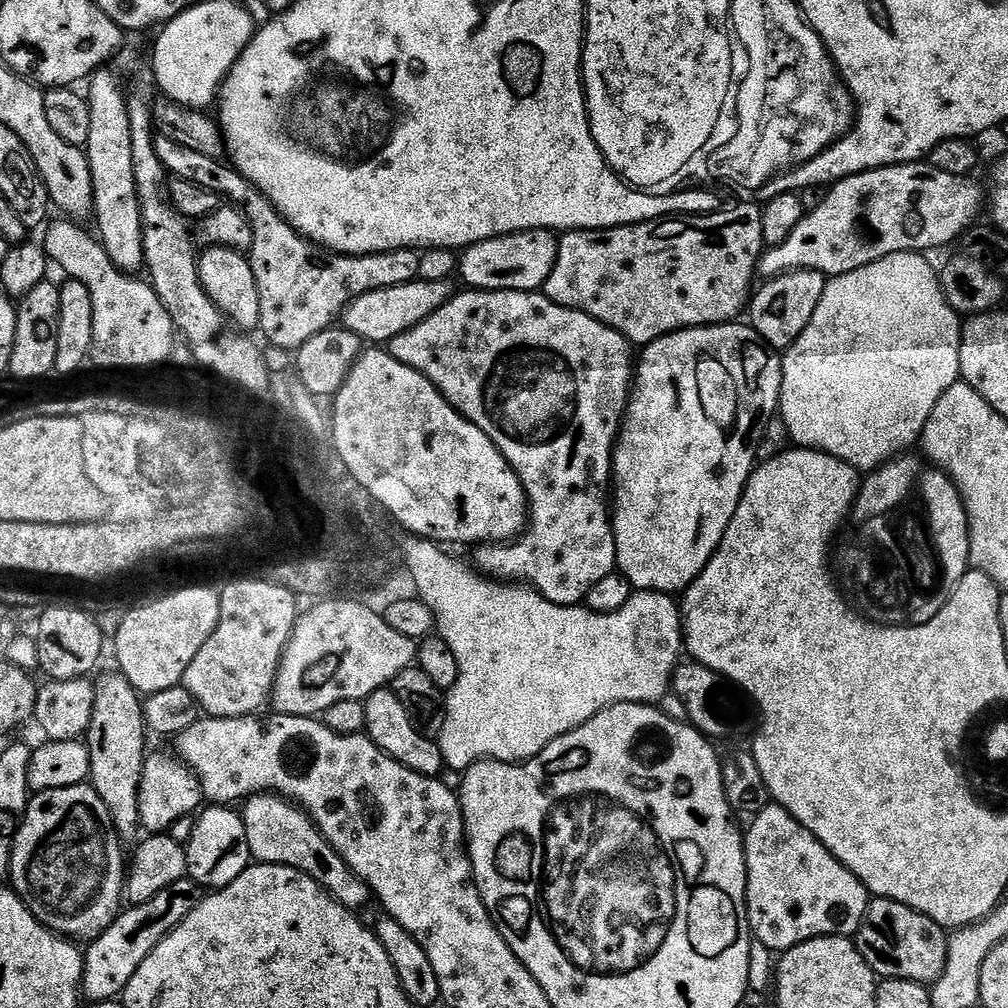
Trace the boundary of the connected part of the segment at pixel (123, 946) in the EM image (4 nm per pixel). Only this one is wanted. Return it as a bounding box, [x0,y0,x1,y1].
[82,890,186,1000]

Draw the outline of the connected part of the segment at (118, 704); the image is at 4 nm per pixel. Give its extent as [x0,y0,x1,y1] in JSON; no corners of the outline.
[84,671,146,844]

